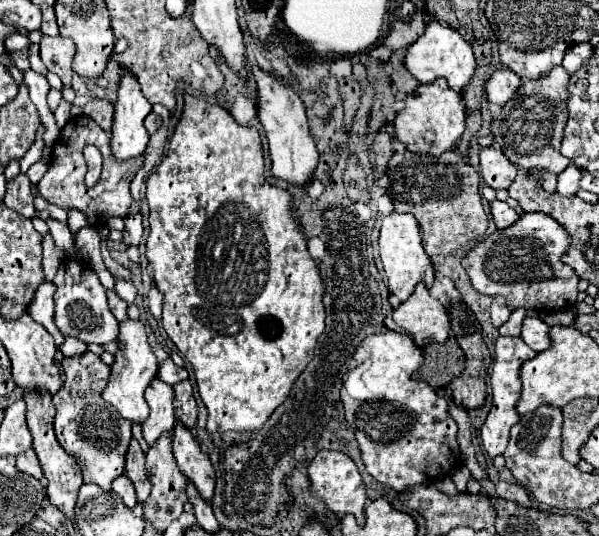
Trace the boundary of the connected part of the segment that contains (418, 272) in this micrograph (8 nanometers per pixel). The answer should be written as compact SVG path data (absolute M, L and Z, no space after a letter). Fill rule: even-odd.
M392 211L390 215L382 217L380 259L382 259L382 265L384 265L388 289L398 301L406 301L406 297L412 295L416 283L420 283L420 281L426 283L428 289L434 285L432 261L430 261L430 257L426 255L426 251L424 251L424 247L420 243L420 223L410 213Z

